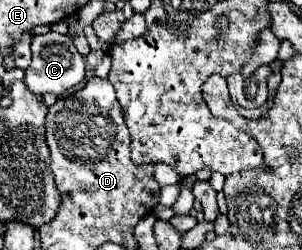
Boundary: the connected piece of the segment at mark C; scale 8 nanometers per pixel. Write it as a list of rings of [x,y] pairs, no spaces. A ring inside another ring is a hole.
[[[47,32],[41,36],[33,36],[31,42],[33,62],[25,70],[25,84],[35,94],[55,94],[55,96],[69,96],[69,90],[79,88],[85,82],[85,58],[73,46],[73,40],[67,34]]]

